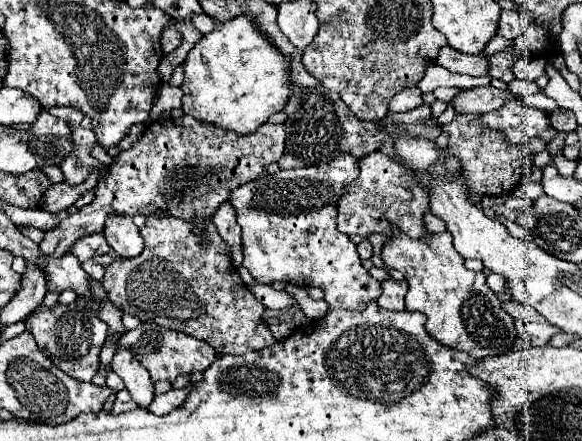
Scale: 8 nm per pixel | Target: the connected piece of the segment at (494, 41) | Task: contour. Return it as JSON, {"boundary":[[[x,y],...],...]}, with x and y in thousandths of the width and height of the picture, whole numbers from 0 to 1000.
{"boundary":[[[849,79],[849,84],[838,93],[838,102],[832,107],[832,120],[835,120],[835,125],[849,125],[849,120],[856,120],[856,116],[866,116],[866,111],[873,111],[876,102],[880,102],[876,93],[869,93],[869,88],[863,88],[863,84]]]}

